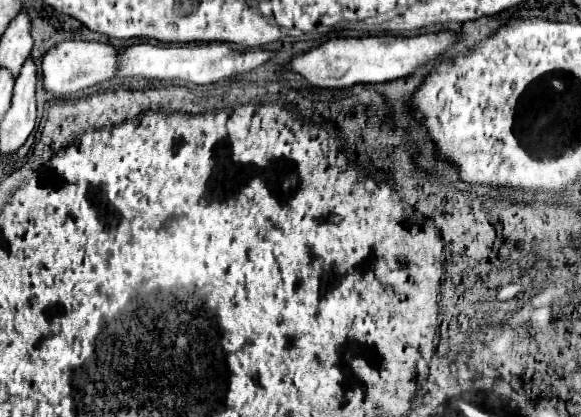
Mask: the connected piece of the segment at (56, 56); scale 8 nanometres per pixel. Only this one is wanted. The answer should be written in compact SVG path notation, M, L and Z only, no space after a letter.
M67 40L57 46L53 46L45 56L43 56L43 88L47 92L55 92L57 96L77 96L83 90L99 84L99 80L111 80L115 72L115 58L113 52L117 48L101 42L81 42L81 40Z

